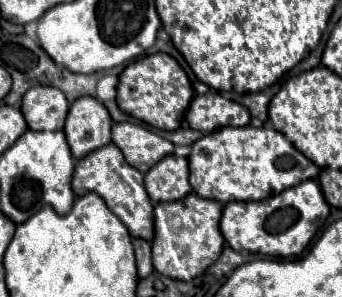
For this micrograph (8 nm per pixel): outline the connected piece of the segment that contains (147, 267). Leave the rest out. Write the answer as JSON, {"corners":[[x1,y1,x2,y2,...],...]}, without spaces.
{"corners":[[134,238,134,250,136,250,136,264,138,264,138,276,146,278,154,266,150,258,150,242,144,238]]}

